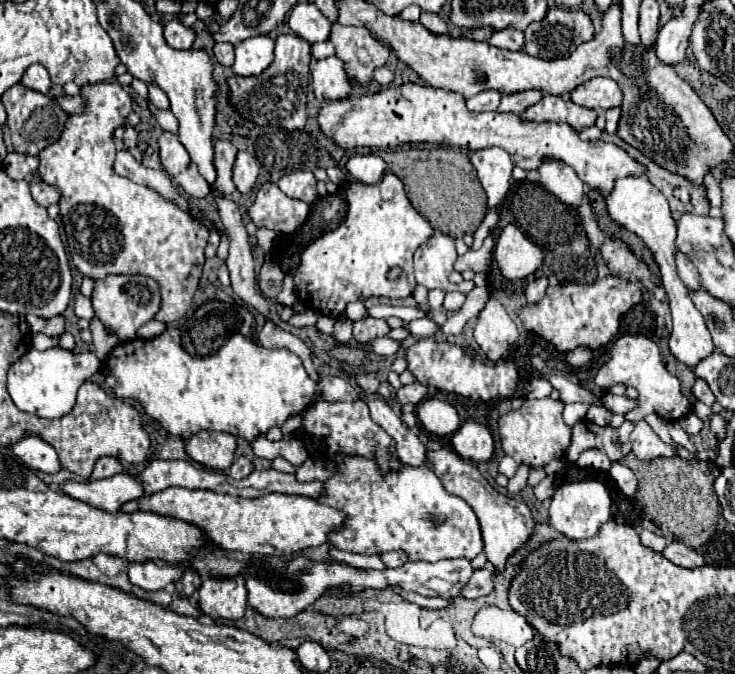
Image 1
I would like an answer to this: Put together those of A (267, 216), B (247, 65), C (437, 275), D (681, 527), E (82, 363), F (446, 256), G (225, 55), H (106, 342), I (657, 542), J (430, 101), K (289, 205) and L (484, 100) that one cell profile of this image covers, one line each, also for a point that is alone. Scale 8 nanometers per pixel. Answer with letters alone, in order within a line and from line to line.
A K
B
C F
D
E
G
H
I
J
L

